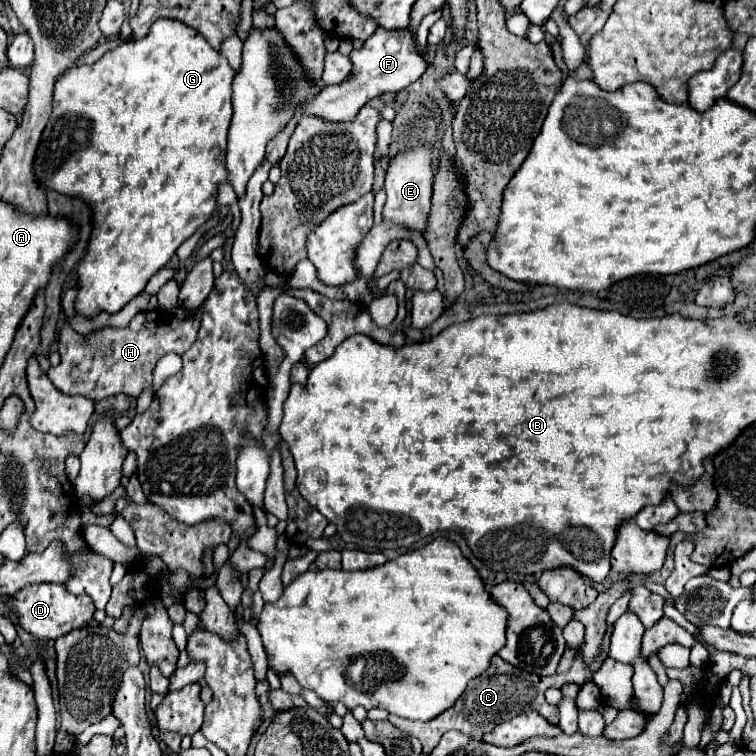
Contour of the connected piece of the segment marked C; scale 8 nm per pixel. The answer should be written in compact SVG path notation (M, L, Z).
M605 633L603 651L592 666L586 667L584 663L581 663L581 659L577 657L571 671L563 674L555 673L550 676L533 675L533 673L521 671L519 667L515 667L515 665L511 665L511 663L507 663L507 661L503 661L495 655L493 661L491 661L491 667L485 673L481 673L479 677L475 677L467 685L463 695L455 701L455 705L449 707L447 711L443 711L441 715L437 715L435 719L431 719L431 721L411 721L411 719L403 719L403 717L397 717L397 715L389 715L389 721L395 727L399 727L401 731L407 731L409 735L415 735L423 745L423 753L431 753L435 749L435 745L439 743L441 735L449 729L457 729L457 731L469 735L471 739L481 739L491 727L495 727L497 723L509 719L509 705L525 705L529 709L539 711L549 723L559 723L559 711L557 711L555 705L549 705L545 701L545 691L571 682L580 686L590 682L601 666L601 661L607 657L607 651L609 651L609 633Z

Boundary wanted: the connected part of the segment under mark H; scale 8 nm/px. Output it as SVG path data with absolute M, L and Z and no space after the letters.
M177 305L171 311L161 313L161 323L159 311L141 311L127 327L101 327L89 335L79 335L67 321L63 321L57 337L61 363L57 367L49 367L47 375L63 393L85 395L93 401L101 401L117 393L139 397L143 389L151 387L151 373L161 355L169 351L183 355L193 345L201 317L203 307L187 309Z

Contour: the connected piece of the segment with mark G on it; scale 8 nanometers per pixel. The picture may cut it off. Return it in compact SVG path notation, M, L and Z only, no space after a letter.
M157 19L149 33L143 39L131 39L123 43L121 47L107 51L99 61L91 65L77 65L65 71L59 81L55 83L55 93L53 93L53 113L51 119L43 131L37 159L35 159L35 177L45 189L55 189L63 195L79 197L93 207L93 233L89 239L89 249L85 259L79 265L79 283L81 291L75 301L75 309L79 315L93 317L101 311L107 313L117 313L123 305L127 305L137 293L143 291L147 281L161 269L165 263L175 255L179 245L187 241L201 225L205 225L215 209L217 209L217 195L219 195L219 185L227 183L227 163L225 163L225 149L227 149L227 131L231 125L231 115L233 115L233 105L231 105L231 81L235 77L233 67L229 65L227 57L211 47L199 31L193 27L187 27L185 23L179 23L177 19Z

